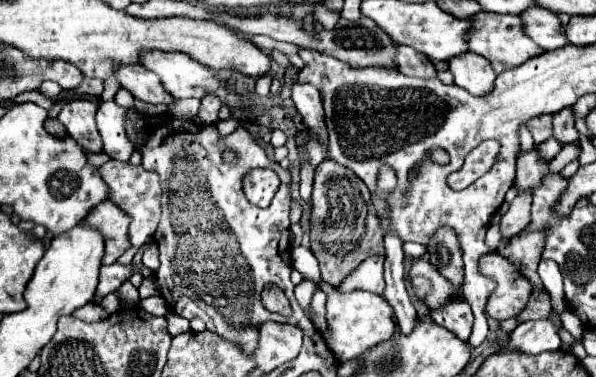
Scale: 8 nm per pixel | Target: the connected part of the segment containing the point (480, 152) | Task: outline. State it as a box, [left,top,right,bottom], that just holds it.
[448,141,500,189]

